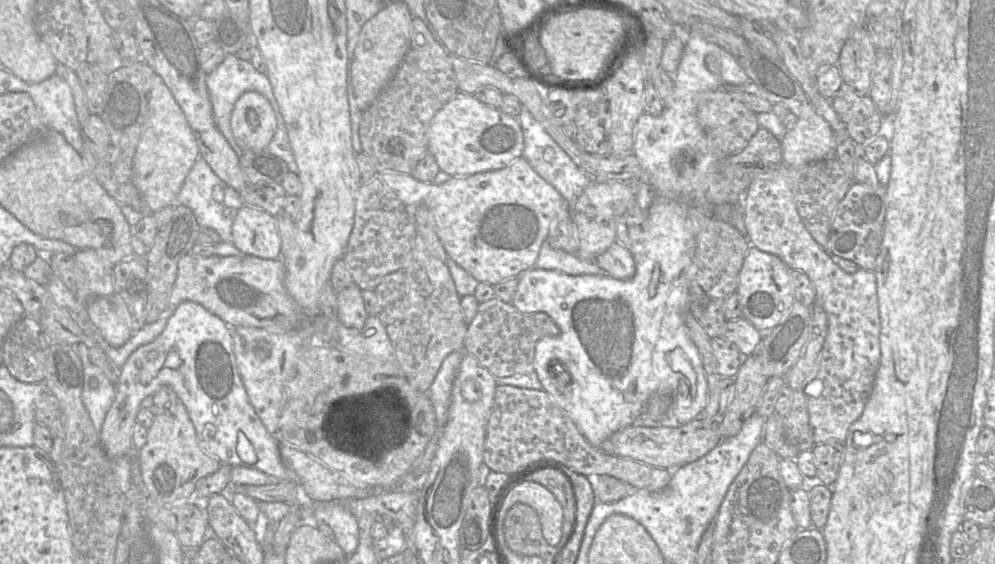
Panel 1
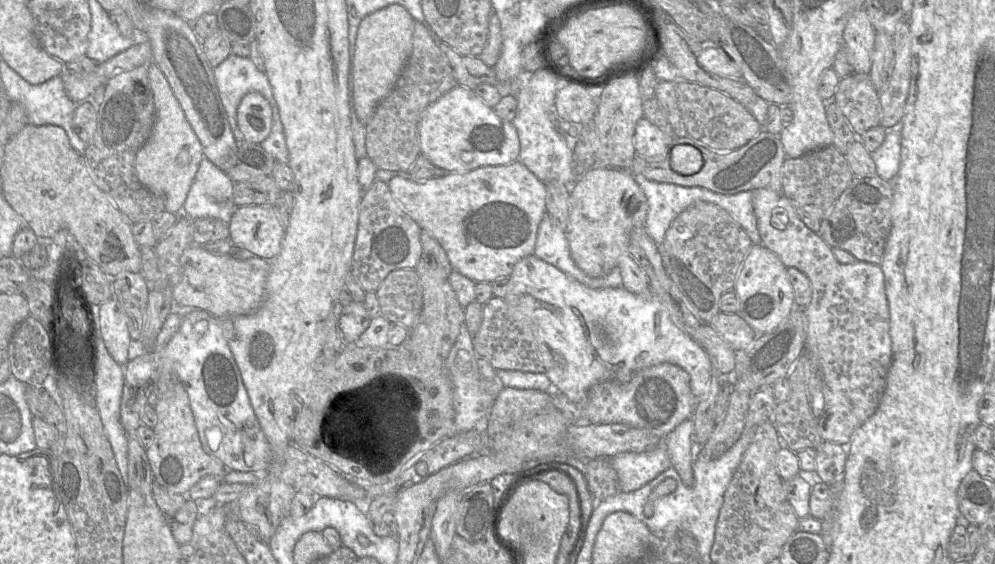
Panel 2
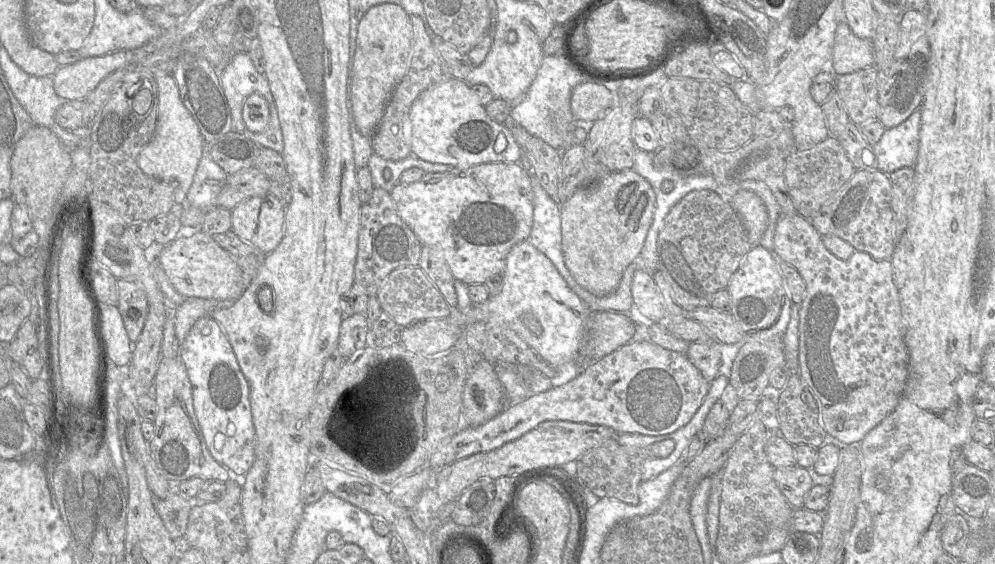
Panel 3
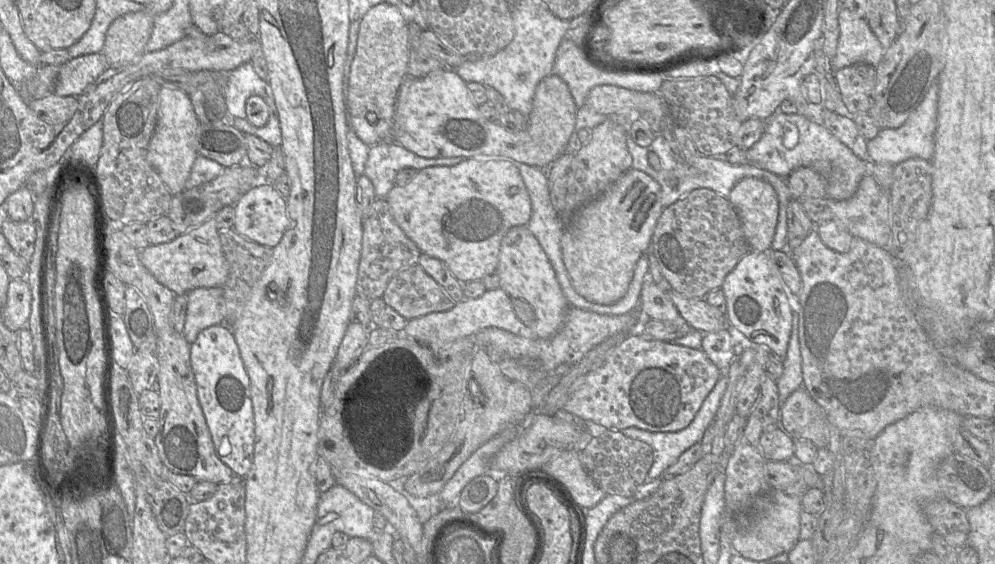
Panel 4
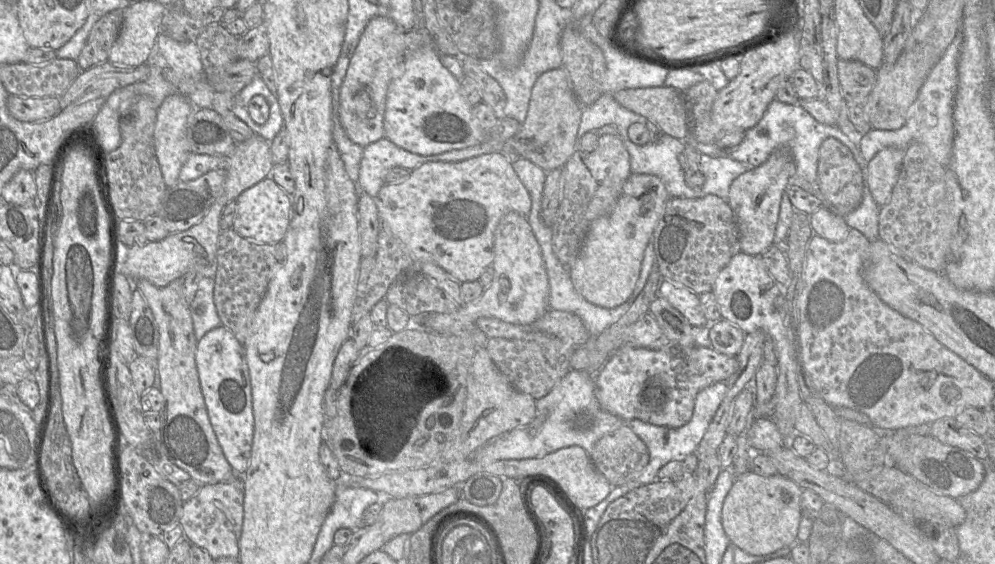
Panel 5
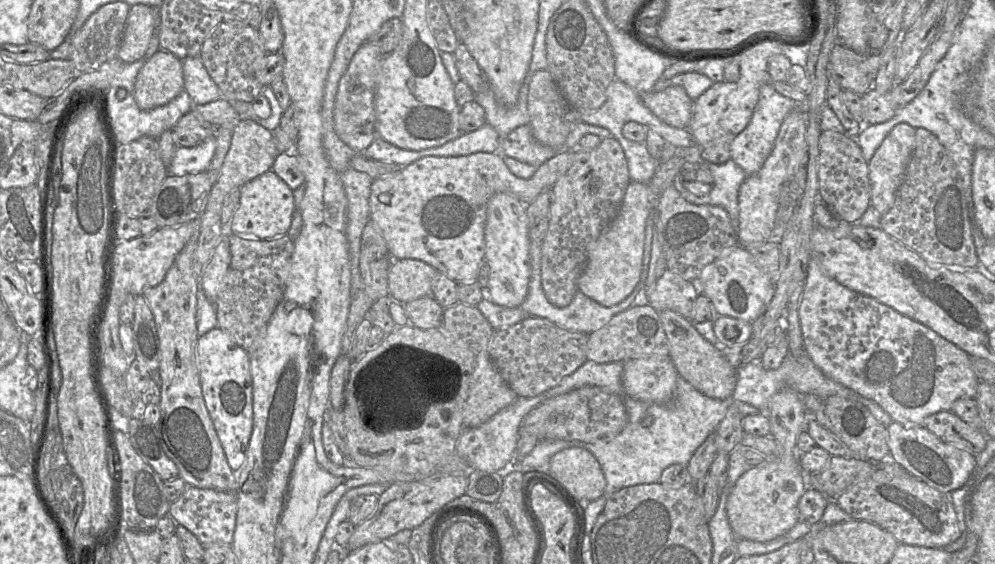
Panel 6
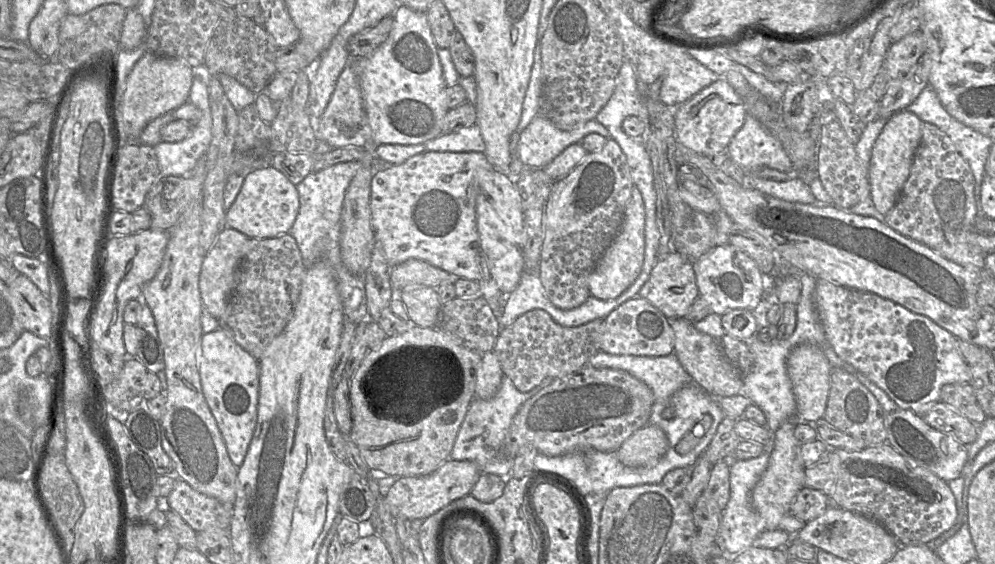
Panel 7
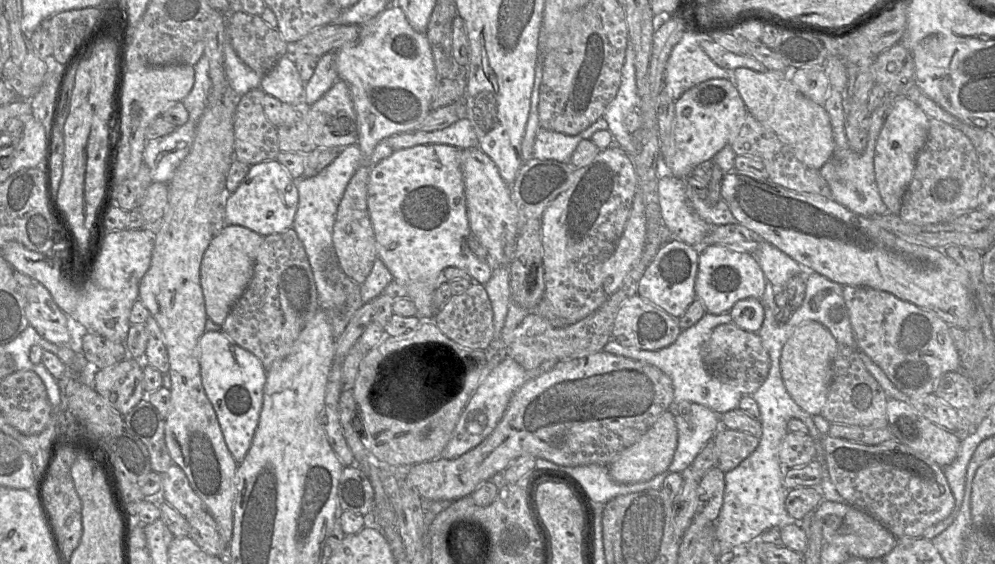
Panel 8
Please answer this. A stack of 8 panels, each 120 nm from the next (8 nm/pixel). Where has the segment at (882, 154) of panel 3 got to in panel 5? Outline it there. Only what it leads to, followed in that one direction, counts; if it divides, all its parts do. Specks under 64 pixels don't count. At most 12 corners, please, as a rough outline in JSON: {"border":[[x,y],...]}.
{"border":[[963,37],[930,70],[897,130],[871,129],[866,163],[881,150],[924,144],[948,167]]}

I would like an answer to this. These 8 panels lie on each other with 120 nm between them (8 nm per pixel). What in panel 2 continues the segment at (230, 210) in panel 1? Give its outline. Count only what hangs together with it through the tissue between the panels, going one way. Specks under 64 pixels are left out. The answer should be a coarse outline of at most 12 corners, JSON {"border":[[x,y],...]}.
{"border":[[203,157],[182,213],[229,224],[233,180]]}

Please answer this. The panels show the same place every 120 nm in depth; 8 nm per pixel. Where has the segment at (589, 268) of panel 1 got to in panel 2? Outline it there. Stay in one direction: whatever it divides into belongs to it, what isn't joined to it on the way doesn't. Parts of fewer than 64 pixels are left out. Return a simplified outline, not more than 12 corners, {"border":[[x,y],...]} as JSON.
{"border":[[547,215],[534,255],[587,287],[622,287],[618,267],[596,278],[571,257],[566,232]]}

